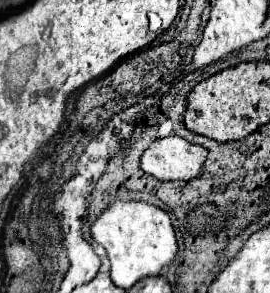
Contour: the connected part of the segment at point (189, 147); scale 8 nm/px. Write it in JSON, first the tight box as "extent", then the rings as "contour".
{"extent":[140,136,208,182],"contour":[[[180,136],[158,138],[140,158],[140,168],[162,182],[188,182],[200,176],[208,150]]]}

